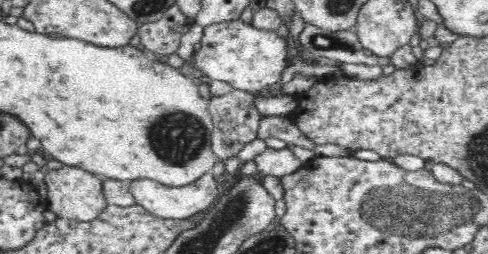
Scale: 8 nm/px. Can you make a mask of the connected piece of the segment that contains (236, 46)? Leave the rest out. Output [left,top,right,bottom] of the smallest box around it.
[193,18,290,93]

